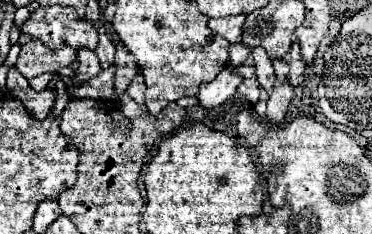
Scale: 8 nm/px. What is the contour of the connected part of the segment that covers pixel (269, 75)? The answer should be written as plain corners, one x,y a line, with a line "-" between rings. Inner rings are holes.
253,49
253,59
255,59
255,69
257,69
257,79
259,79
259,85
271,93
273,89
273,83
275,83
275,73
273,73
273,65
271,65
271,59
267,57
265,49

